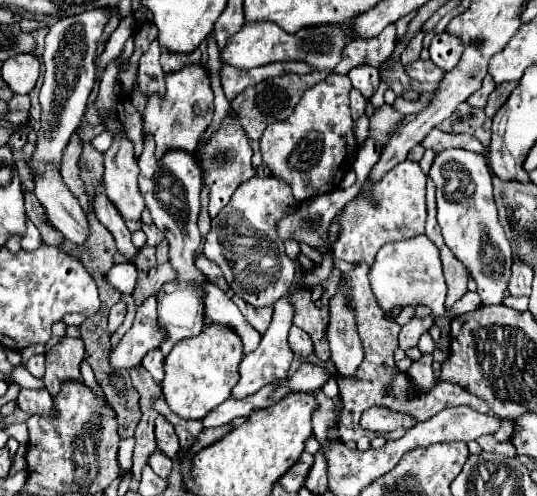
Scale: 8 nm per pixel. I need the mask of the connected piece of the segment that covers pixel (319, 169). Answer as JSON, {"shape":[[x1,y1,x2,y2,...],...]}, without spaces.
{"shape":[[329,73,327,79,305,91,305,97,285,121,267,127,261,137,263,163,271,175,289,183,297,201,335,189,355,163,357,139,349,113,349,89,351,81,347,75]]}

